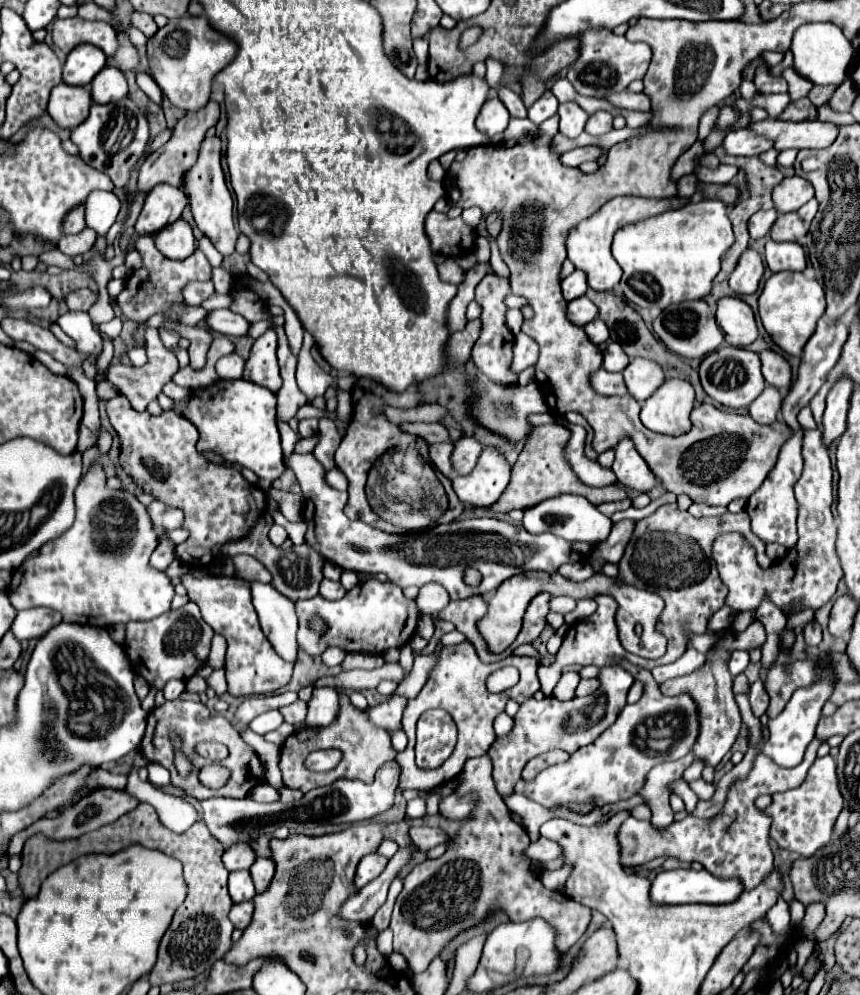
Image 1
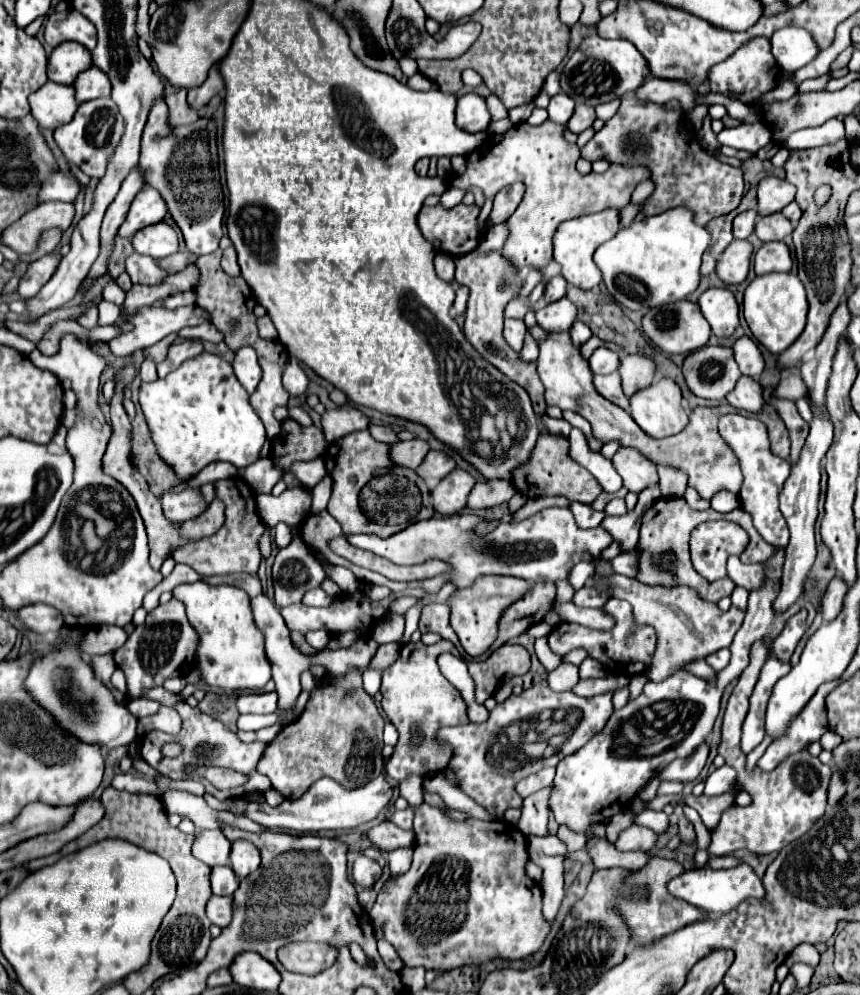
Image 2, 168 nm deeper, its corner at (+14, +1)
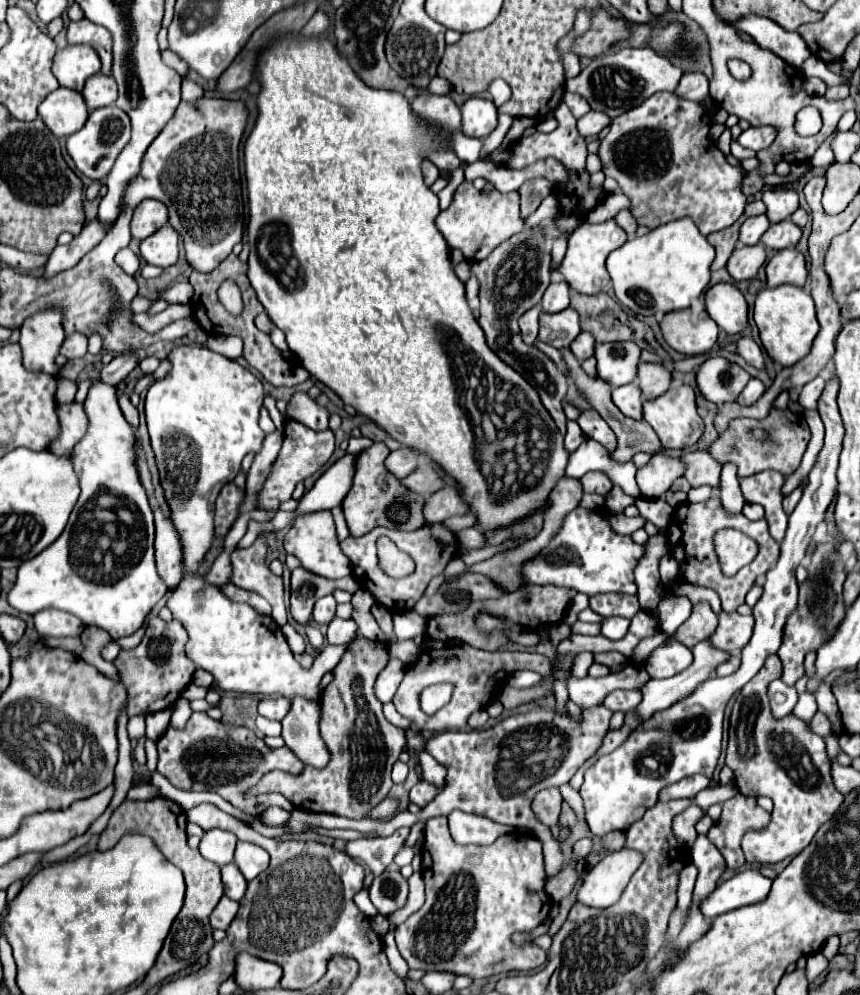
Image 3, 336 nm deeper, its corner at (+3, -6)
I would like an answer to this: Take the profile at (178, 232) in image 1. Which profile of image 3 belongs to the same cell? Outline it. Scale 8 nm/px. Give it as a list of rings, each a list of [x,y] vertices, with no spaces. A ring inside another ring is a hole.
[[[163,226],[159,232],[151,234],[141,242],[141,256],[147,264],[167,268],[177,262],[179,256],[179,236],[171,226]]]

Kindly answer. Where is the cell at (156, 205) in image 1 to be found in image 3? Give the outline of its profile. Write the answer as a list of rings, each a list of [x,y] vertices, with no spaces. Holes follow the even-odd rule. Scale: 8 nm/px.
[[[147,198],[133,210],[131,236],[137,240],[145,240],[147,236],[151,236],[159,228],[163,228],[167,224],[167,220],[169,220],[169,216],[167,216],[165,204],[159,200]]]

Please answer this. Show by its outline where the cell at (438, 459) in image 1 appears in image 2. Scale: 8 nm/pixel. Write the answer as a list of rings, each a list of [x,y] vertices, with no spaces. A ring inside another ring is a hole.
[[[412,439],[412,441],[394,443],[390,449],[390,455],[396,465],[416,469],[424,461],[424,455],[428,455],[428,451],[430,451],[430,445],[426,441]]]

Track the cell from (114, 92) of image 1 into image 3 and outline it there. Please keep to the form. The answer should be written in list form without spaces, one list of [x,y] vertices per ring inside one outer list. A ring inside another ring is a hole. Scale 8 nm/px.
[[[93,74],[83,88],[83,98],[87,102],[89,110],[95,108],[103,108],[103,106],[111,106],[117,100],[117,86],[115,80],[111,76],[105,74]]]

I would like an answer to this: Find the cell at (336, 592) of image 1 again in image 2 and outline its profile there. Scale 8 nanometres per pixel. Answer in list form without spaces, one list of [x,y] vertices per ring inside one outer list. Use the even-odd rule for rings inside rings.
[[[316,587],[316,589],[308,591],[308,593],[304,595],[304,599],[302,599],[302,603],[304,603],[304,605],[314,605],[314,607],[328,607],[328,605],[330,605],[330,601],[332,601],[332,597],[330,597],[330,595],[326,595],[320,587]]]

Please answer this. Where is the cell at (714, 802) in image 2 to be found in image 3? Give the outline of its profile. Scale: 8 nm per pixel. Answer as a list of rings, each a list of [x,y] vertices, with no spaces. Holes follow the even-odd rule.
[[[743,794],[733,796],[723,804],[723,814],[717,824],[709,830],[707,838],[711,844],[723,854],[727,868],[741,868],[741,838],[747,830],[761,830],[771,820],[771,814],[763,810],[755,798],[747,798]]]

